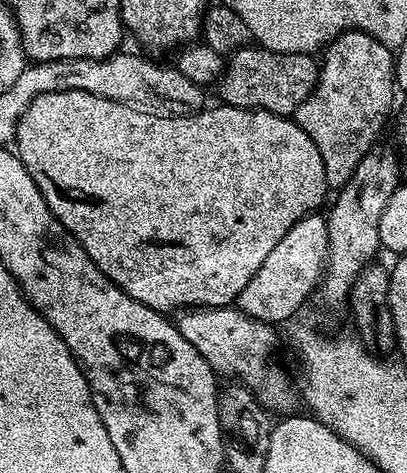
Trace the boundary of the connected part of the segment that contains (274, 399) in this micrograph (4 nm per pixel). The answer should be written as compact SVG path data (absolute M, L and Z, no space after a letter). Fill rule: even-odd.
M239 307L222 309L185 309L175 318L176 330L206 359L213 373L224 379L235 379L239 384L251 389L252 394L272 415L292 415L297 412L298 393L292 390L292 381L280 365L268 361L268 356L276 349L276 332L265 321L254 321Z

